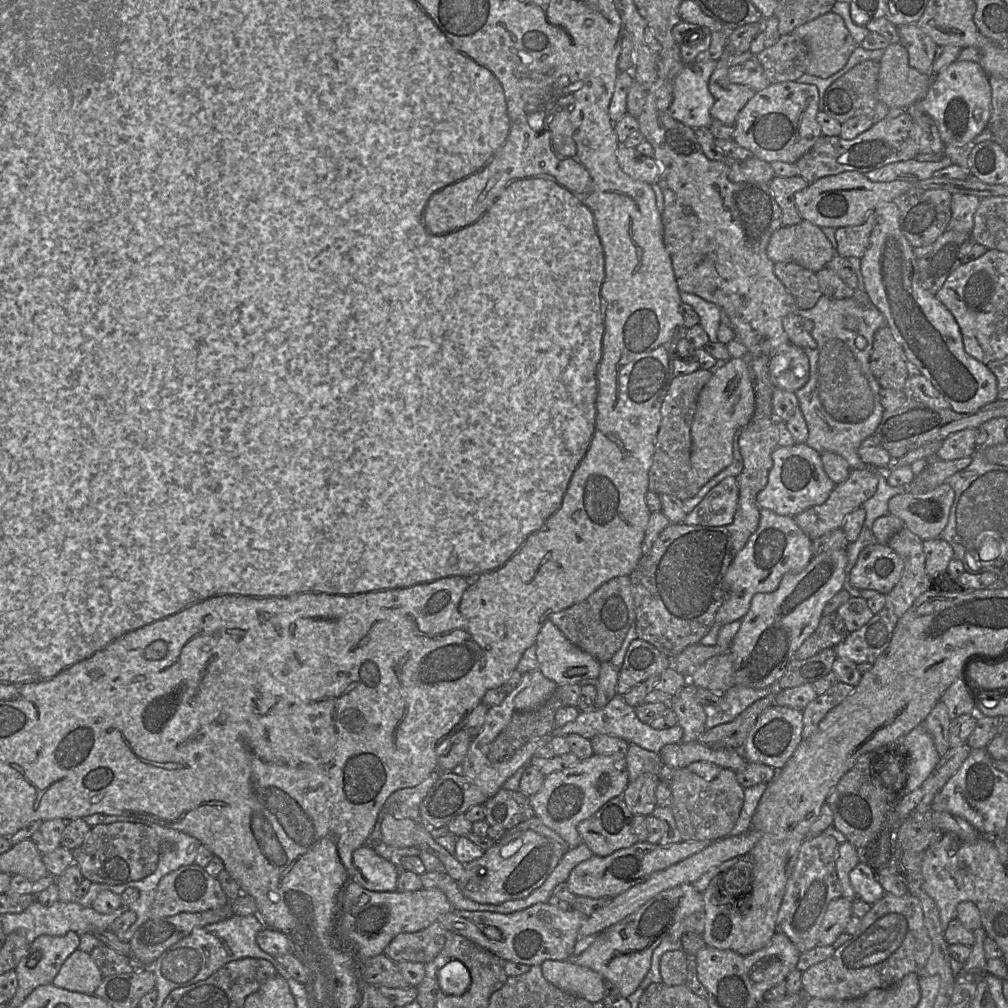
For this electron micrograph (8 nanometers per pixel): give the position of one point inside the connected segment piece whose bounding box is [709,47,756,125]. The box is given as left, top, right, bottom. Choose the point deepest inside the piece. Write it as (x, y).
(729, 98)

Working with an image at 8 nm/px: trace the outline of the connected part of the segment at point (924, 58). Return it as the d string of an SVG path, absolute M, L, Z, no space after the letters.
M916 24L897 26L900 43L907 49L909 64L919 72L933 75L932 65L937 44Z

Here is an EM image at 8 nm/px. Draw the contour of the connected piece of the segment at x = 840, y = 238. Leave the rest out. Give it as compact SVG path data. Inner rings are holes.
M871 212L863 224L836 229L837 255L846 258L862 258L869 247L870 236L875 224L876 217Z

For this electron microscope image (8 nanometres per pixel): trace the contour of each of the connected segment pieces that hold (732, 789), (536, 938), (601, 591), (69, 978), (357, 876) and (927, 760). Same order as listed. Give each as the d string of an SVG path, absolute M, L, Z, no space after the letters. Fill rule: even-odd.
M687 768L676 769L670 788L671 810L683 841L716 841L730 835L744 805L744 788L733 770L722 768L716 778L706 780Z
M547 902L509 914L452 909L440 915L437 922L447 932L461 935L505 961L535 966L546 960L563 961L572 957L584 919L577 910L563 911Z
M618 576L602 584L587 599L549 616L567 640L600 663L610 662L635 622L635 605L629 576Z
M77 949L64 961L52 984L72 992L94 994L102 979L90 953Z
M364 844L352 854L353 881L363 888L376 892L397 890L396 864L379 856Z
M924 721L900 740L900 749L904 752L908 759L908 779L903 796L905 797L916 789L922 787L923 783L937 766L941 757L936 750L932 736L924 727Z

